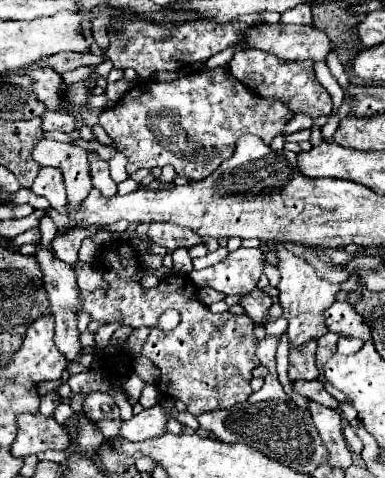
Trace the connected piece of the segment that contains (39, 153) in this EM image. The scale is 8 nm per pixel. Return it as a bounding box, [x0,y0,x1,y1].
[33,138,89,208]

